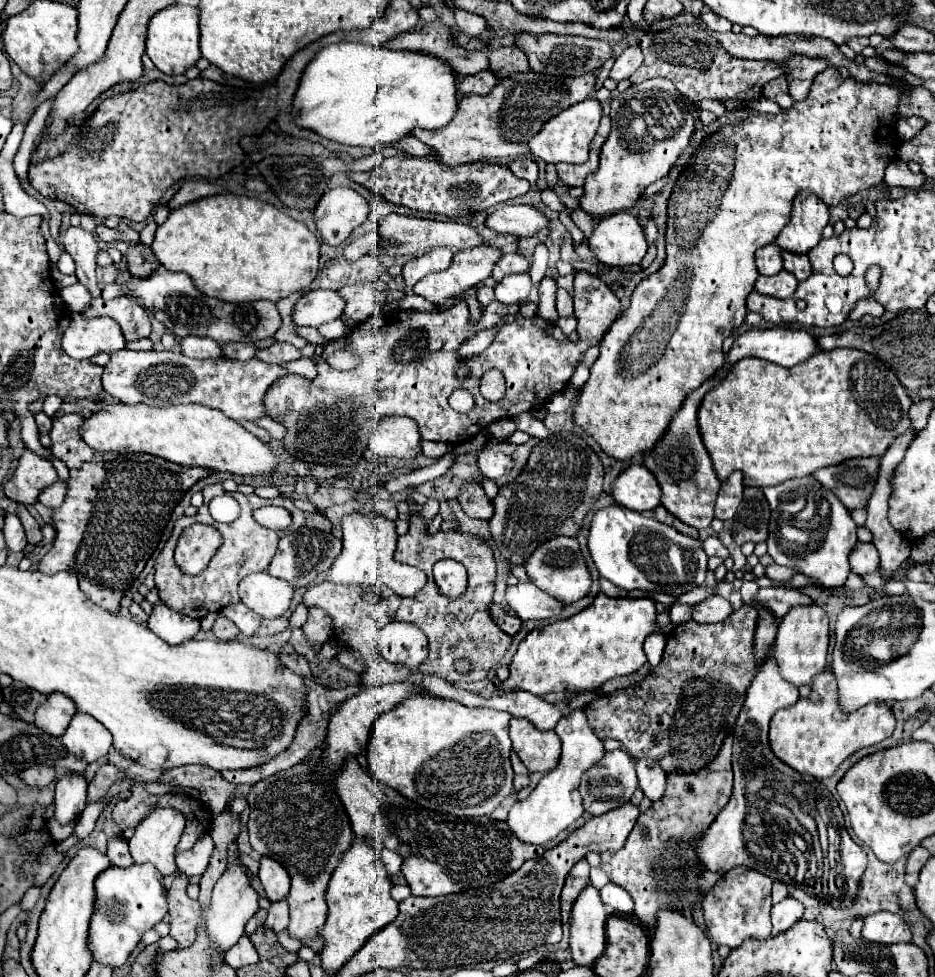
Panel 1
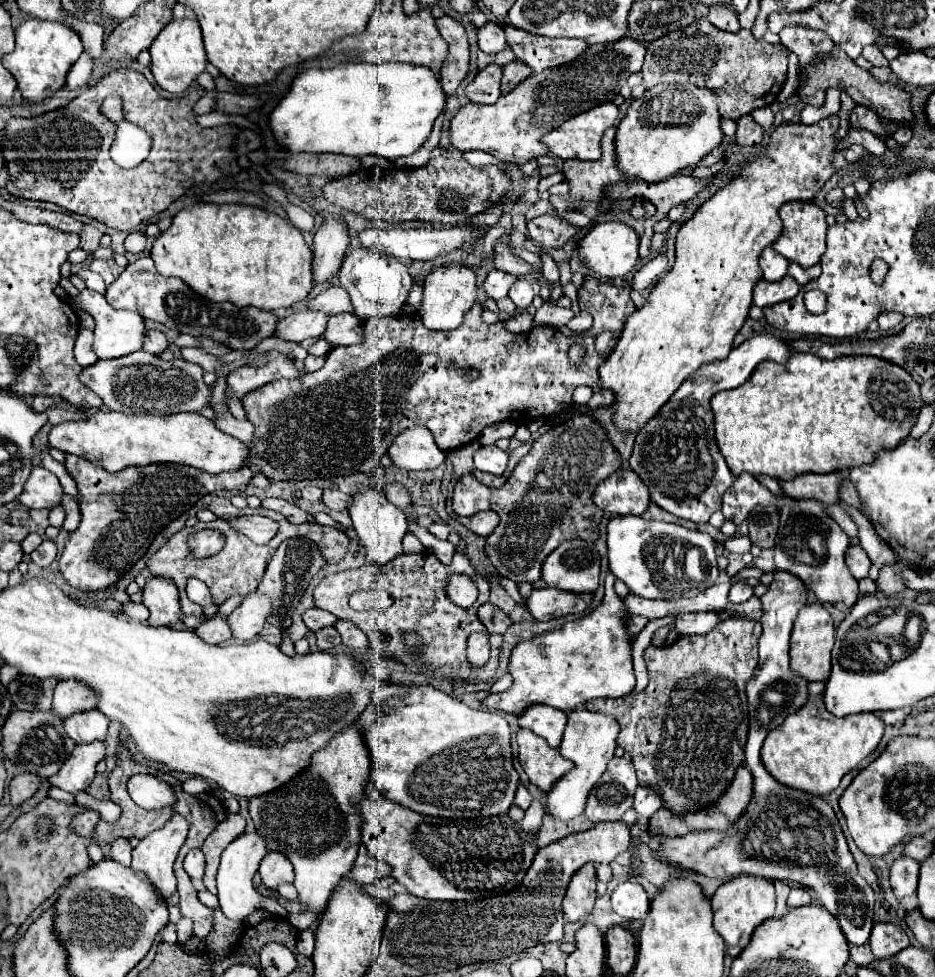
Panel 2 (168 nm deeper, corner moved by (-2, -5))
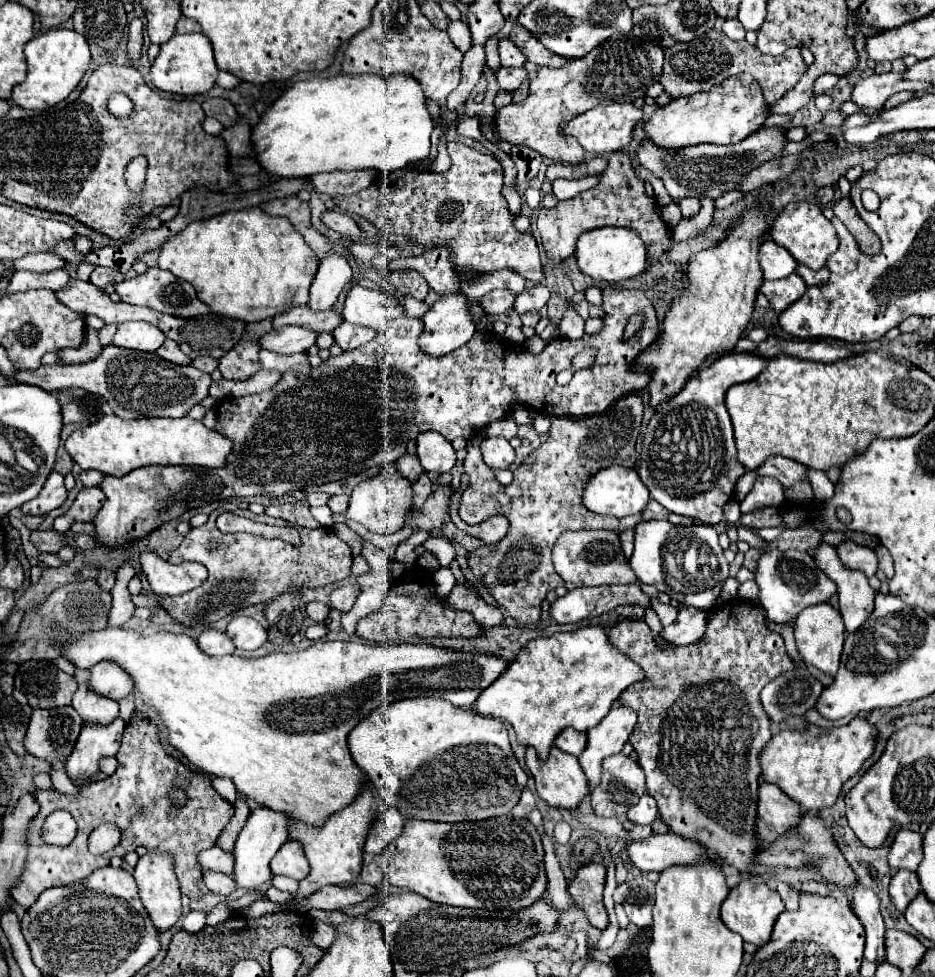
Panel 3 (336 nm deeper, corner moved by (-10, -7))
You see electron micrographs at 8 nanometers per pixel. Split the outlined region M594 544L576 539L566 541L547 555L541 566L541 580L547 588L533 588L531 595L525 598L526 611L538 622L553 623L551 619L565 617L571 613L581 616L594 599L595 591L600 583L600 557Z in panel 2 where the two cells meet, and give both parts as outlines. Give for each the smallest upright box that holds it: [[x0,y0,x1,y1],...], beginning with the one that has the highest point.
[[541,539,600,594],[525,588,594,623]]

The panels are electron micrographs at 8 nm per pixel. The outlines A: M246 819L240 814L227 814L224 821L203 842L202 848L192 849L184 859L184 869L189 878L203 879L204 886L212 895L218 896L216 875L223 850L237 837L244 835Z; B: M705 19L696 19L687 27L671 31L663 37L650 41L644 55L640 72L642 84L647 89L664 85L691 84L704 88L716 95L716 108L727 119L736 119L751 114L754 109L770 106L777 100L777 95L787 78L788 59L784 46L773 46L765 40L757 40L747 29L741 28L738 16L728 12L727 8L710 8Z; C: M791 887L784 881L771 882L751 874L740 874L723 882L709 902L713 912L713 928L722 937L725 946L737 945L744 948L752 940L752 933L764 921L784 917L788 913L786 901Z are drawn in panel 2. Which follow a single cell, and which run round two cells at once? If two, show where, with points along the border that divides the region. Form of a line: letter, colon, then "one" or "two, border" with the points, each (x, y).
A: two, border (202, 848), (201, 852), (205, 860), (202, 878)
B: two, border (705, 18), (722, 30), (738, 31), (741, 29)
C: two, border (774, 882), (775, 900), (774, 917)

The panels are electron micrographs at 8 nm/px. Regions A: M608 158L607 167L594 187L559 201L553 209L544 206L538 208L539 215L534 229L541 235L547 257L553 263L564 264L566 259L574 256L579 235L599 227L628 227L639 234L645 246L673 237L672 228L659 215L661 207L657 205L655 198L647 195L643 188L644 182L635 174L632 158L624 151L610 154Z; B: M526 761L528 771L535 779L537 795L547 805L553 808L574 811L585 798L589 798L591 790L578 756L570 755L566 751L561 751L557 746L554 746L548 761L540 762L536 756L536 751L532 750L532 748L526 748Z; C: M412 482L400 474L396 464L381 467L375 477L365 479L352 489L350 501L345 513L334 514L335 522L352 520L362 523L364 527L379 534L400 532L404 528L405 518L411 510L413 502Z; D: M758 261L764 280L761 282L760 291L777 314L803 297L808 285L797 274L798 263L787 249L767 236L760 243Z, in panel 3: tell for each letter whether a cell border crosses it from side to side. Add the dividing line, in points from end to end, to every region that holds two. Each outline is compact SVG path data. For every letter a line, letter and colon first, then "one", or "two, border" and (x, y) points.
A: one
B: one
C: one
D: two, border (795, 272), (791, 272), (782, 278), (764, 280)

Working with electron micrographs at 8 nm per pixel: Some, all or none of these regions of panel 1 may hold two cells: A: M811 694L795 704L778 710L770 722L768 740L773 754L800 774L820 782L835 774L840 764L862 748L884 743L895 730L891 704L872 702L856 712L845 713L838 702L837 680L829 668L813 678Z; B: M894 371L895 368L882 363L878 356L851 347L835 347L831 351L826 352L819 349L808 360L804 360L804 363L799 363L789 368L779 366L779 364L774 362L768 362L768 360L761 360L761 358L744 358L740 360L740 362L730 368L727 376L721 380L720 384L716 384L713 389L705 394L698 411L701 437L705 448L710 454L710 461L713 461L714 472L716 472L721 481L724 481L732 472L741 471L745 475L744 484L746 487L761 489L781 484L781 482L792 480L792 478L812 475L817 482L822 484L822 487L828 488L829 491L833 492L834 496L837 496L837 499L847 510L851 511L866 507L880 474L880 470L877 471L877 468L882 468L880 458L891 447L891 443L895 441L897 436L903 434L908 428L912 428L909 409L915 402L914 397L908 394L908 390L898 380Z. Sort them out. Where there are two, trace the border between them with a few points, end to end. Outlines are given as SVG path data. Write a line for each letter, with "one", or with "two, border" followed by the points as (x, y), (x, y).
A: one
B: two, border (879, 459), (875, 456), (852, 457), (840, 463), (820, 467), (811, 474)

